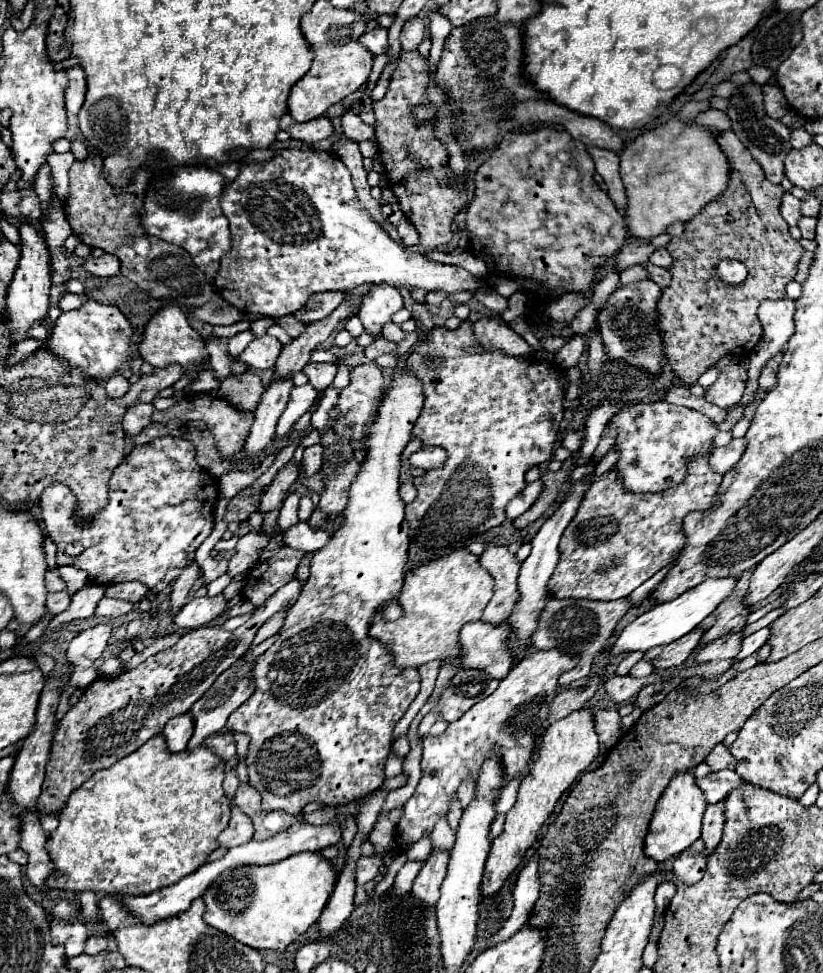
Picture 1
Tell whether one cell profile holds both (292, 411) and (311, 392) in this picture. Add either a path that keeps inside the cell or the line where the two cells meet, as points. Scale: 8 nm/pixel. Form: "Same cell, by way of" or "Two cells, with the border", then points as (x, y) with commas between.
Same cell, by way of (300, 399)

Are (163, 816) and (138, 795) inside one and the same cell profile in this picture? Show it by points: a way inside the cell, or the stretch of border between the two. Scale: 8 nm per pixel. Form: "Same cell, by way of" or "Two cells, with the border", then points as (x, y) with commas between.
Same cell, by way of (148, 806)

